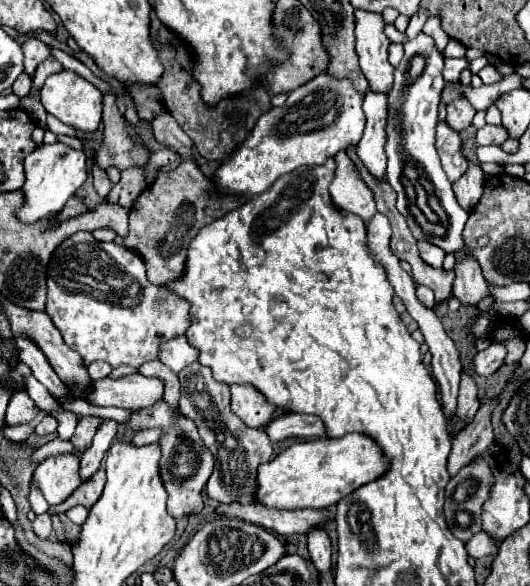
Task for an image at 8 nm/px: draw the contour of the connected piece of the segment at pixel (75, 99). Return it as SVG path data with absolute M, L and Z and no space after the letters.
M64 69L60 73L50 75L40 91L40 97L42 97L44 109L52 113L54 117L58 117L62 123L80 131L88 131L88 133L98 129L100 119L102 119L102 93L78 73Z

